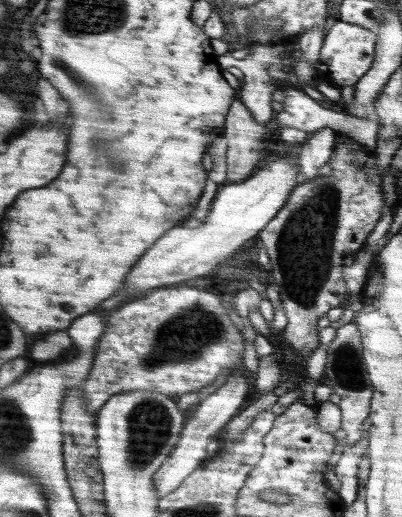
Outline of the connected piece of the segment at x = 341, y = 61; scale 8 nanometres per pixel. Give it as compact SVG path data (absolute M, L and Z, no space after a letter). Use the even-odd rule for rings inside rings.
M342 20L331 21L319 56L319 75L339 86L352 86L370 70L375 56L377 34L358 25Z

